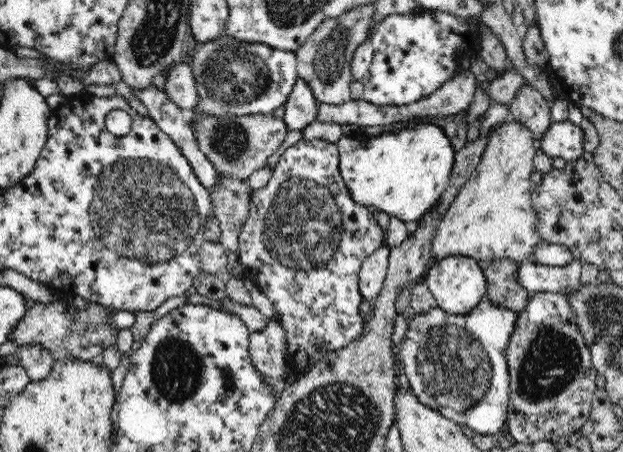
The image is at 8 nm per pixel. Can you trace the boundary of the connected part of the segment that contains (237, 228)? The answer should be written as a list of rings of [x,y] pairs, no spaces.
[[[222,177],[218,188],[212,190],[213,213],[221,230],[219,242],[230,253],[238,252],[238,239],[249,215],[248,192],[243,182]]]

